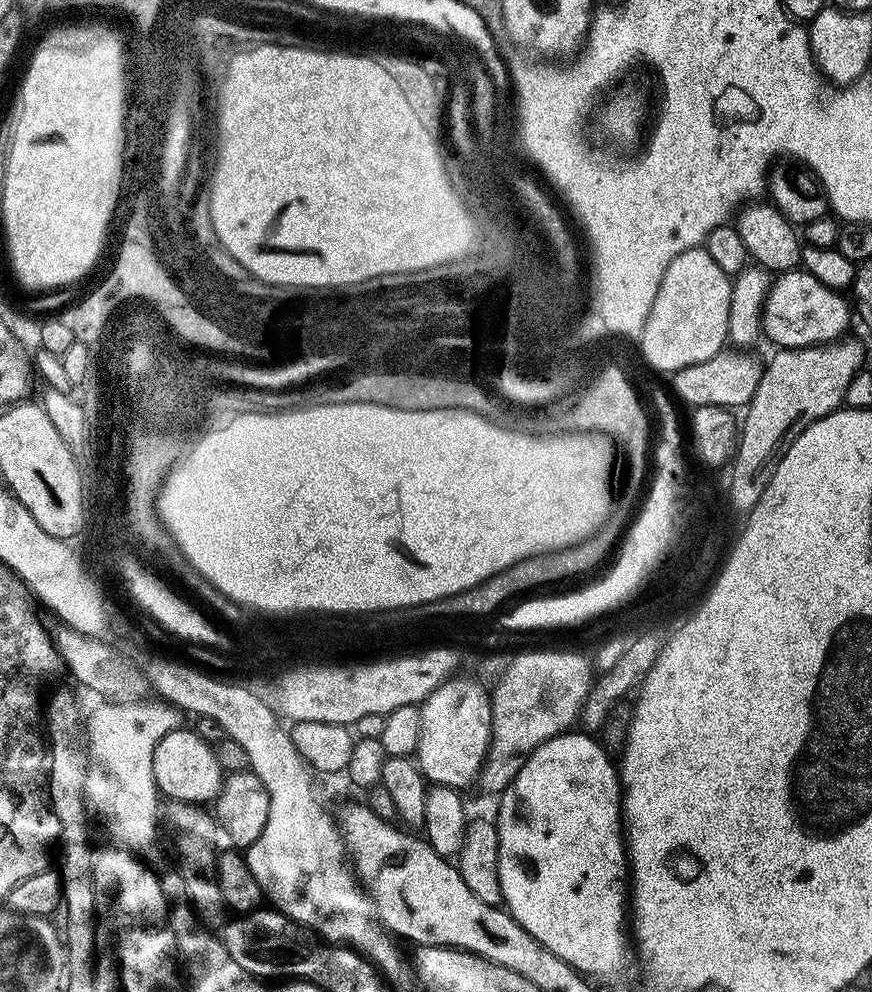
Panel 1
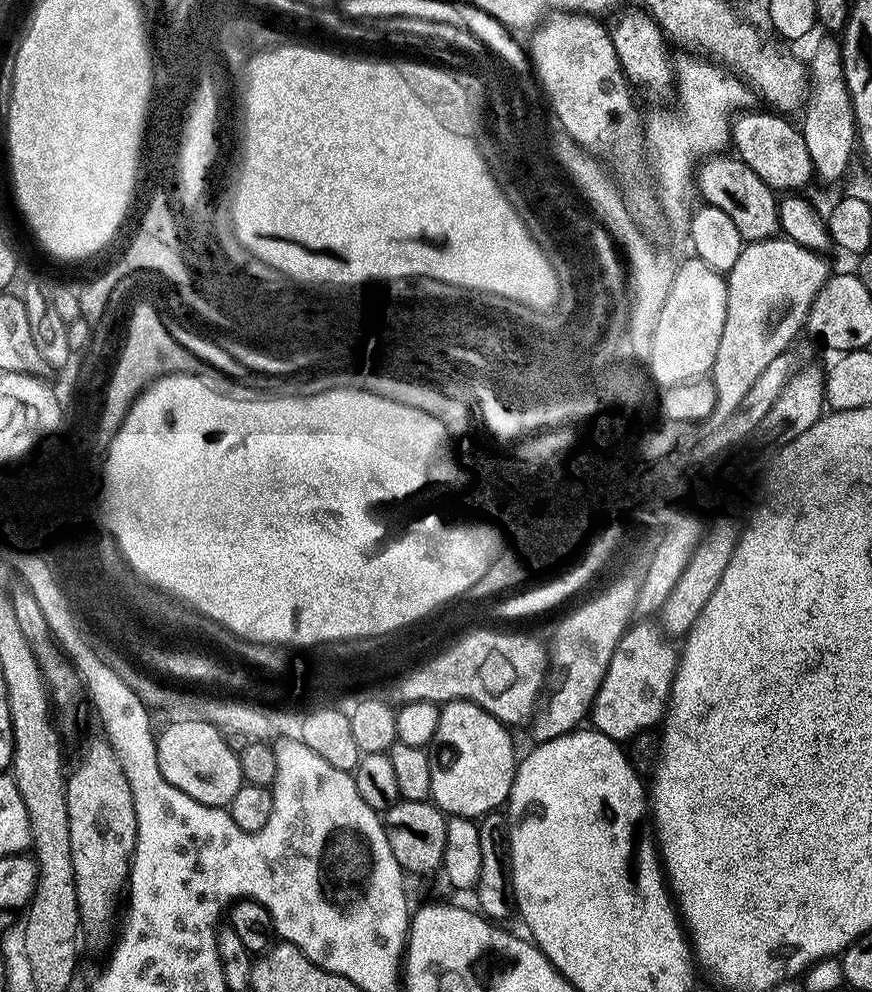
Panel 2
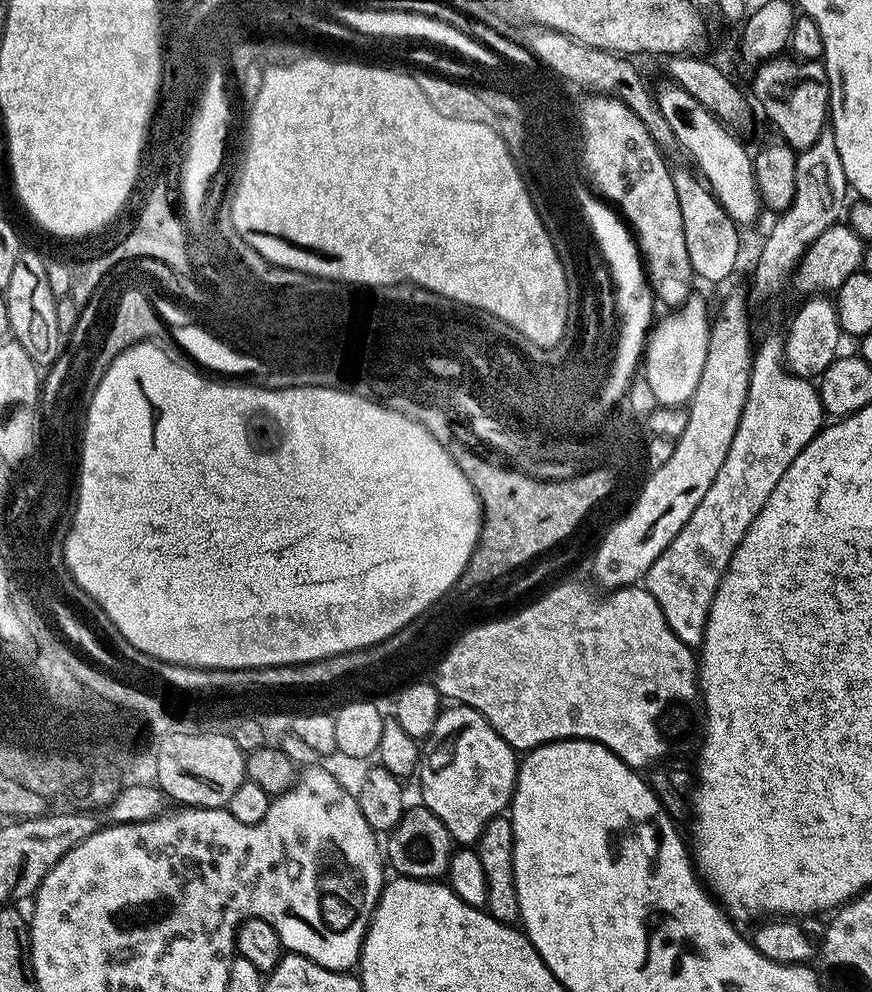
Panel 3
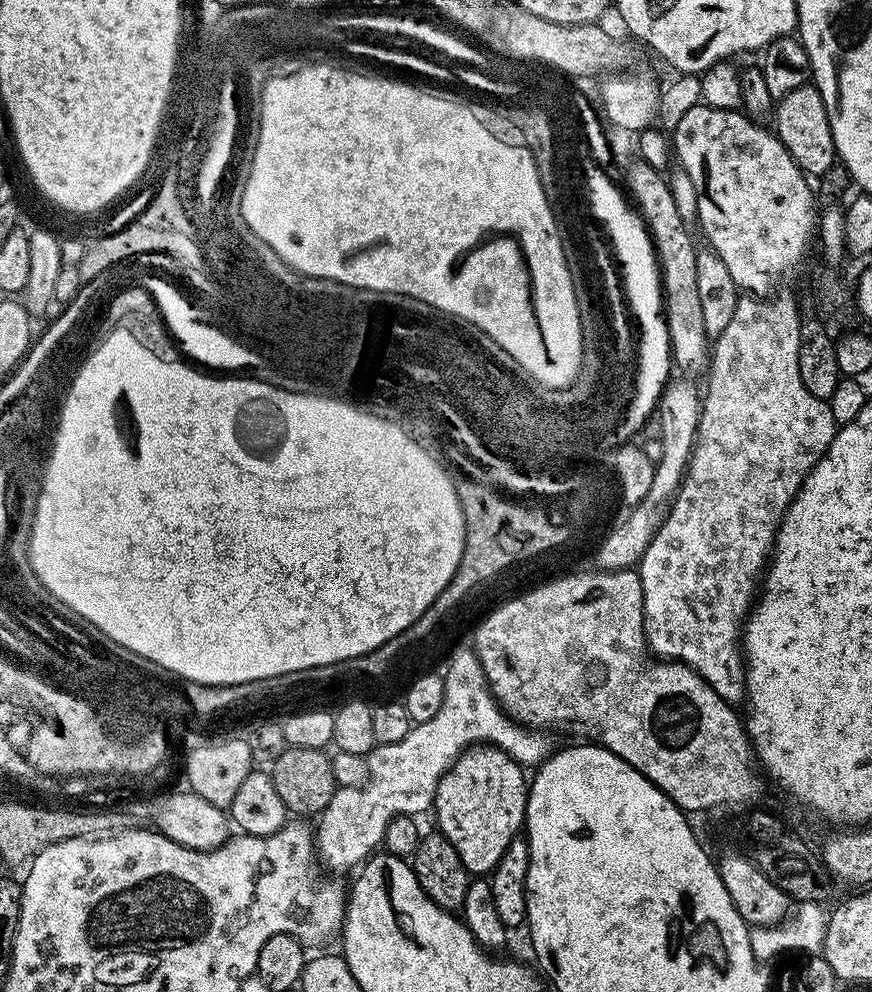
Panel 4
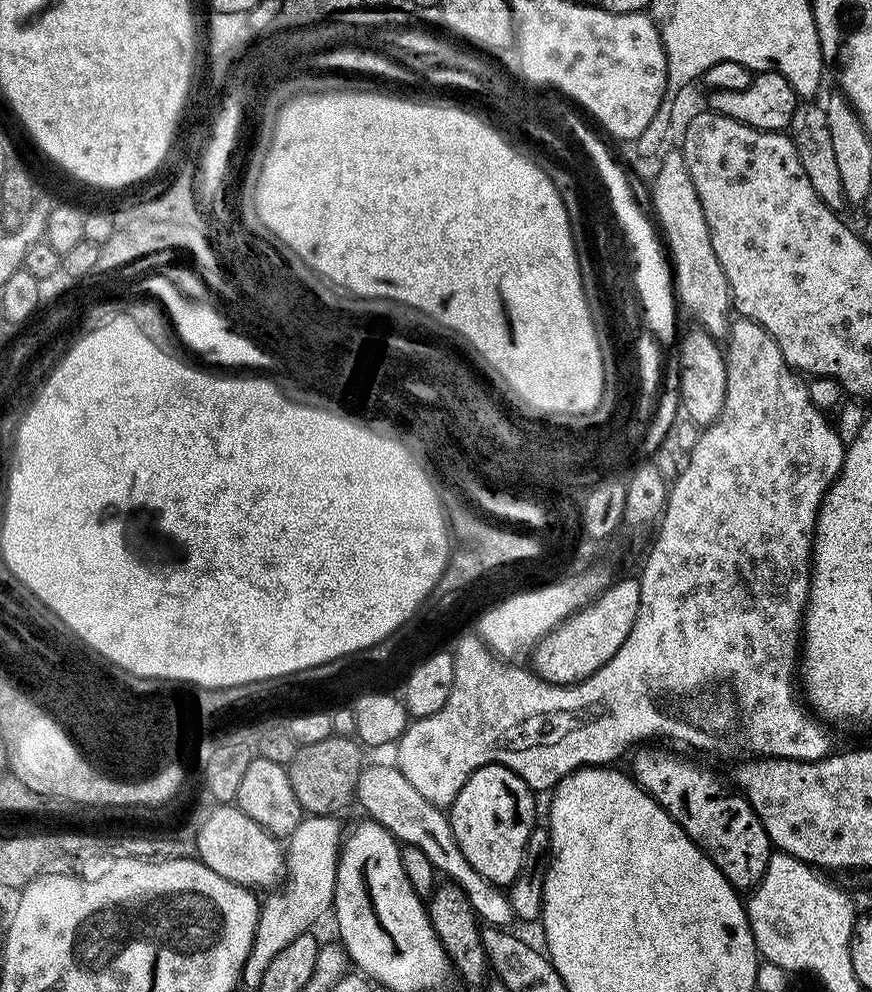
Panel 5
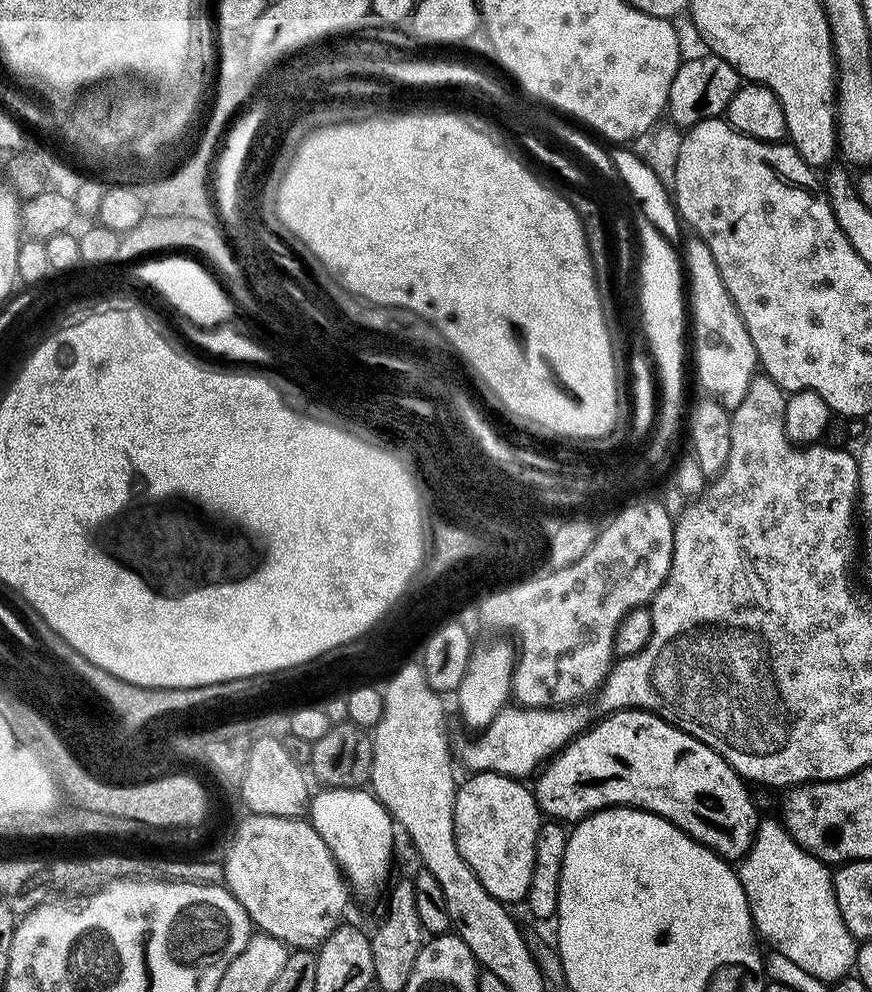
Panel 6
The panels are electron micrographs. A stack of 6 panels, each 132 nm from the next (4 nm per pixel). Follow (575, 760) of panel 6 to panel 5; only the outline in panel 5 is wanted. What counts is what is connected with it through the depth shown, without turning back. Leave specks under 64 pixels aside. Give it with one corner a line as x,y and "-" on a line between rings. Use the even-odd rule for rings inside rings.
652,746
641,747
632,760
631,771
636,783
659,802
670,818
680,823
680,829
722,870
733,888
754,889
766,874
774,849
763,822
744,793
731,783
724,784
718,773
692,760
683,760
664,748
648,747

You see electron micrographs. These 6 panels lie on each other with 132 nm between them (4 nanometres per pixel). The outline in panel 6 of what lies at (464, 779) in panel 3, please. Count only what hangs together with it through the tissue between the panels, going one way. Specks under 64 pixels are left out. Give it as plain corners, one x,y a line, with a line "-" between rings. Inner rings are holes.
477,772
467,777
469,780
461,779
456,789
456,797
454,798
454,834
456,835
456,845
458,846
458,854
462,854
462,858
466,858
466,866
470,866
470,870
474,870
474,874
478,878
478,882
482,882
482,886
486,886
488,893
500,901
505,906
512,906
515,900
523,901
530,890
530,874
534,874
534,842
538,838
538,830
542,823
542,813
540,807
536,805
536,797
533,789
528,788
527,783
521,782
519,779
511,776
503,776
497,772

